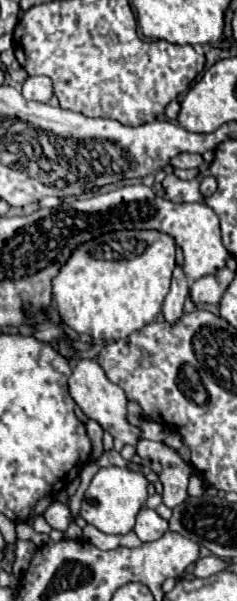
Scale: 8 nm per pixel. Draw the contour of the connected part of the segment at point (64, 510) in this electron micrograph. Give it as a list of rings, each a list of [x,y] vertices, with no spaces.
[[[53,502],[45,512],[43,512],[43,518],[47,520],[47,524],[55,530],[61,530],[65,532],[69,528],[69,522],[71,522],[71,512],[69,512],[69,506],[63,504],[63,502]]]

